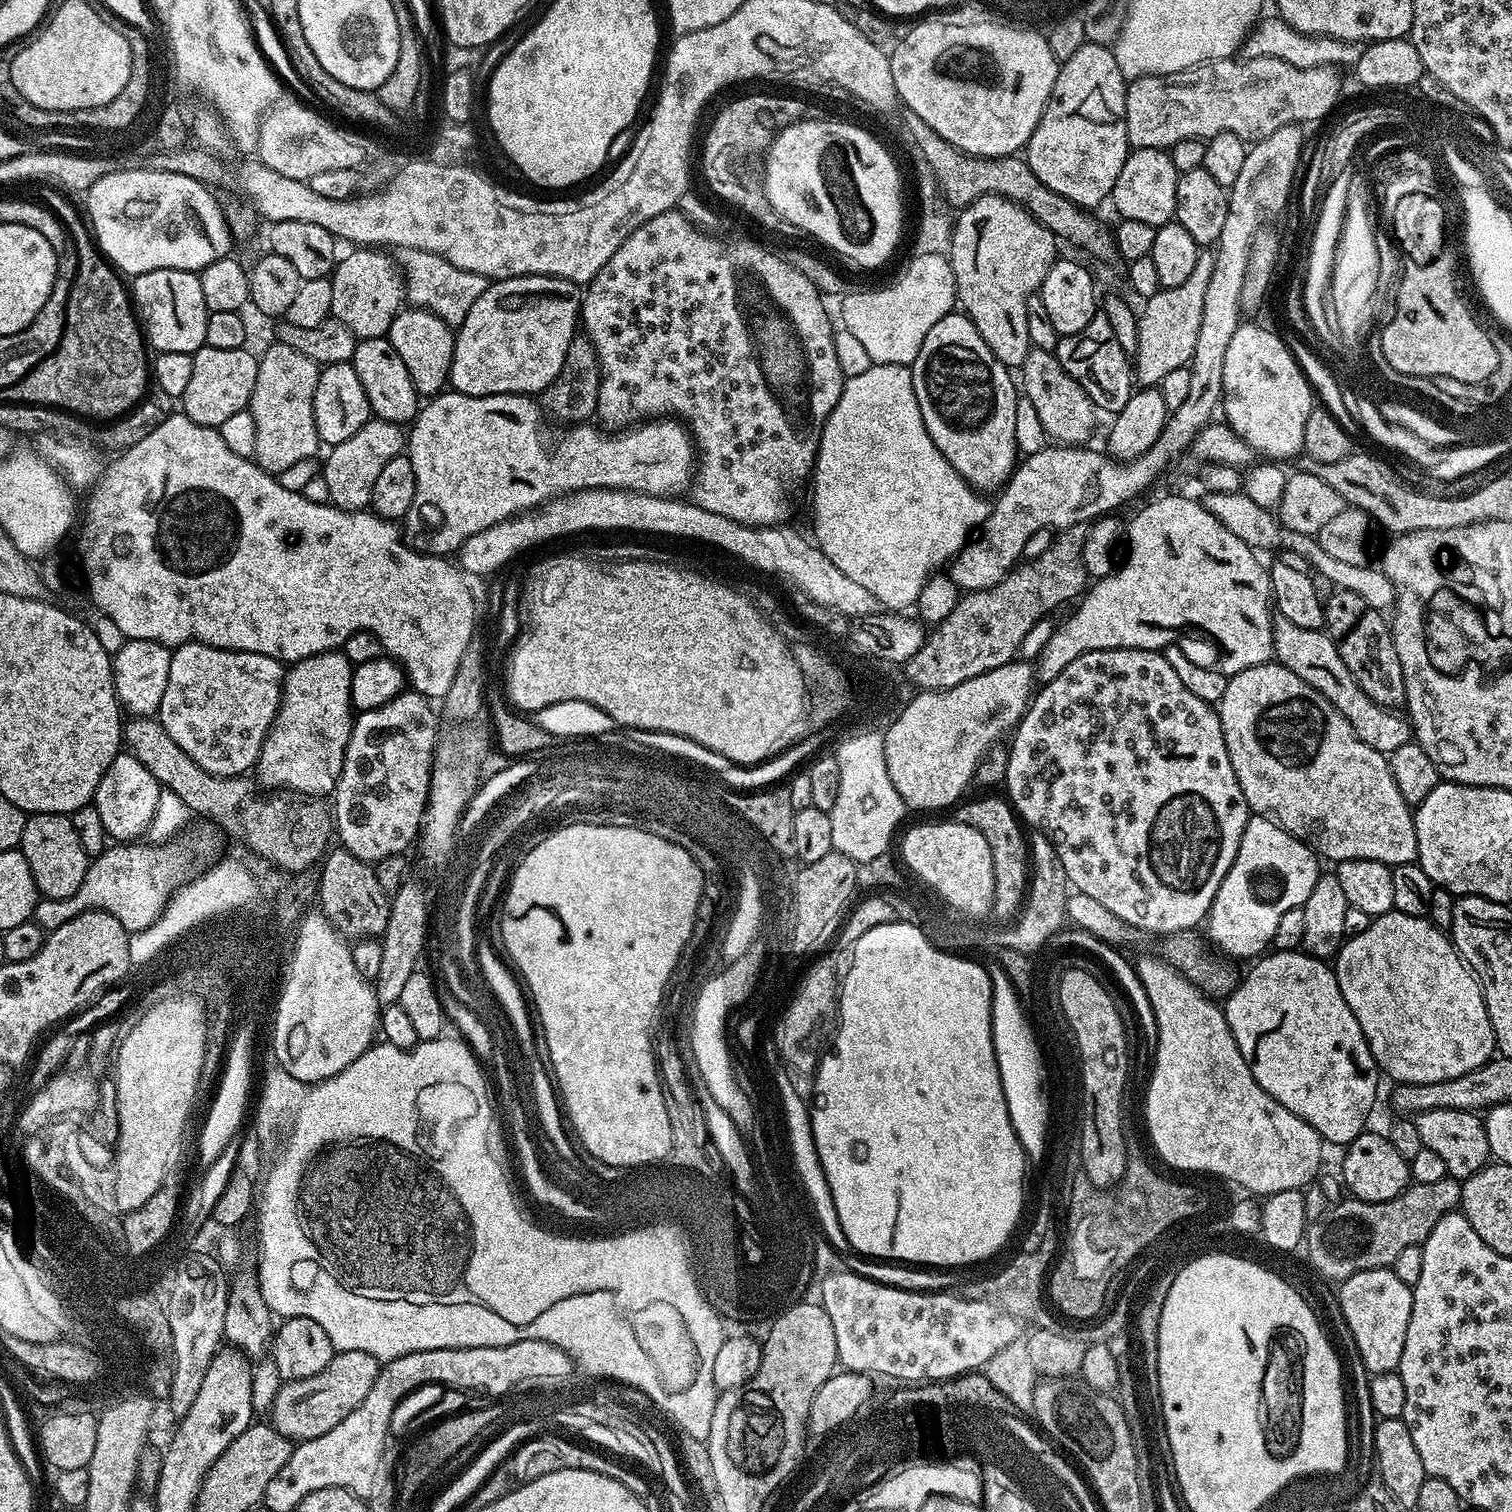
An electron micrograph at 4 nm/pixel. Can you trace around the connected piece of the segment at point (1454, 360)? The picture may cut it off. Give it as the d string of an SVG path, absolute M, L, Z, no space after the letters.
M1443 254L1428 265L1408 266L1400 280L1400 289L1396 292L1396 309L1392 312L1392 321L1379 333L1386 361L1396 371L1404 375L1434 377L1445 375L1460 382L1483 385L1498 366L1498 351L1490 342L1486 328L1472 317L1470 309L1464 305L1460 292L1456 289L1456 264Z

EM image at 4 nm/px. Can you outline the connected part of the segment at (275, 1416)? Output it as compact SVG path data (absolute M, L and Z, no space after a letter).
M358 1350L336 1352L326 1370L318 1370L318 1374L310 1374L310 1378L298 1378L282 1384L270 1411L272 1427L293 1442L313 1440L326 1434L326 1430L334 1430L334 1426L338 1426L350 1410L358 1410L358 1406L362 1406L362 1398L370 1394L370 1386L374 1386L381 1367L381 1361Z

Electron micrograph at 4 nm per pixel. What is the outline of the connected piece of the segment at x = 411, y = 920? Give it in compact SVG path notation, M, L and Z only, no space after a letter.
M420 883L417 888L405 888L405 886L402 885L398 891L392 894L389 903L386 930L384 931L384 935L380 938L383 946L381 969L378 970L374 981L376 1000L379 1001L381 1007L399 1003L402 989L406 986L407 979L410 978L410 974L417 971L419 965L417 962L424 950L426 932L428 930L428 900L430 904L430 898L427 898L426 892L425 887Z

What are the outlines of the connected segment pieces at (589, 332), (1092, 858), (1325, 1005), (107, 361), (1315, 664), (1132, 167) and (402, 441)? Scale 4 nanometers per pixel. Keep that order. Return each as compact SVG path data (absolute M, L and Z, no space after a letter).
M679 210L663 212L630 233L622 246L614 250L610 262L606 262L606 266L602 266L602 270L598 270L598 274L586 285L582 296L582 332L594 346L596 363L600 365L595 415L600 416L599 423L608 430L624 430L649 418L679 418L691 432L698 453L690 485L690 500L703 510L722 514L748 527L783 525L792 512L792 491L803 480L805 483L816 467L824 423L842 394L846 378L834 355L834 325L824 309L826 300L814 282L794 270L794 266L782 262L781 257L773 254L771 247L763 248L752 240L720 238L697 228Z
M1111 648L1094 650L1074 658L1074 662L1070 662L1070 666L1066 666L1058 678L1043 685L1033 695L1028 711L1016 725L1012 738L1012 748L1007 749L1008 765L1003 781L1008 786L1007 799L1021 821L1029 829L1036 828L1032 830L1043 834L1054 850L1058 850L1058 858L1062 866L1066 866L1069 885L1075 891L1090 894L1090 898L1102 902L1102 906L1106 906L1110 914L1118 914L1120 923L1129 929L1153 932L1157 938L1172 936L1176 932L1191 932L1197 927L1195 924L1205 923L1214 902L1214 894L1218 894L1222 878L1226 878L1230 866L1236 860L1250 809L1242 794L1242 786L1238 786L1234 766L1230 766L1230 754L1226 750L1219 711L1198 698L1198 694L1190 694L1190 690L1182 686L1182 678L1174 674L1174 666L1170 666L1165 656L1160 652L1133 648Z
M1303 950L1295 952L1269 951L1267 954L1261 955L1251 965L1253 968L1249 970L1248 977L1245 980L1243 977L1237 983L1236 989L1228 993L1222 1007L1228 1029L1234 1034L1234 1042L1238 1042L1238 1050L1242 1054L1242 1058L1246 1058L1246 1066L1250 1066L1250 1074L1254 1074L1258 1086L1262 1086L1262 1090L1266 1090L1266 1094L1270 1094L1270 1098L1274 1098L1282 1106L1286 1106L1286 1110L1290 1110L1290 1114L1298 1114L1298 1118L1302 1118L1302 1122L1306 1122L1318 1133L1321 1141L1347 1146L1358 1139L1361 1132L1365 1131L1367 1114L1370 1113L1370 1108L1374 1106L1374 1102L1378 1098L1378 1092L1376 1092L1378 1065L1375 1056L1372 1055L1372 1047L1362 1034L1362 1026L1358 1026L1358 1018L1354 1018L1354 1010L1350 1010L1350 1006L1346 1006L1346 998L1342 998L1342 990L1336 981L1335 971L1329 965L1327 968L1324 964L1327 963L1321 957L1309 956Z
M45 187L43 192L43 203L56 214L60 223L64 225L67 235L69 237L72 235L70 244L76 248L77 254L76 276L73 278L72 293L66 306L65 330L56 352L30 369L16 384L3 389L2 396L5 401L13 404L38 404L46 408L67 410L69 413L77 412L80 416L93 416L96 420L111 422L145 399L146 389L150 384L150 356L144 353L146 337L134 311L129 289L120 281L121 273L100 251L81 209L79 212L71 204L72 200L61 191Z
M1277 615L1272 625L1274 634L1274 656L1286 670L1298 674L1304 684L1309 684L1318 694L1322 694L1336 707L1354 726L1354 734L1366 742L1374 750L1391 754L1400 746L1406 746L1413 739L1412 726L1407 715L1401 714L1395 708L1387 708L1374 698L1370 698L1358 686L1354 674L1346 670L1346 662L1342 662L1342 654L1338 654L1336 641L1327 631L1315 628L1306 630L1302 626L1294 626L1285 616Z
M1137 148L1129 151L1126 162L1122 166L1122 174L1118 174L1118 182L1114 182L1110 204L1116 207L1117 217L1134 222L1146 222L1150 226L1159 228L1162 224L1173 223L1177 194L1178 173L1171 155L1162 148Z
M370 418L346 442L338 442L327 449L328 457L322 460L322 475L329 491L328 499L336 508L347 512L359 512L367 509L372 502L374 486L378 474L393 458L401 455L406 448L406 432L394 422Z

